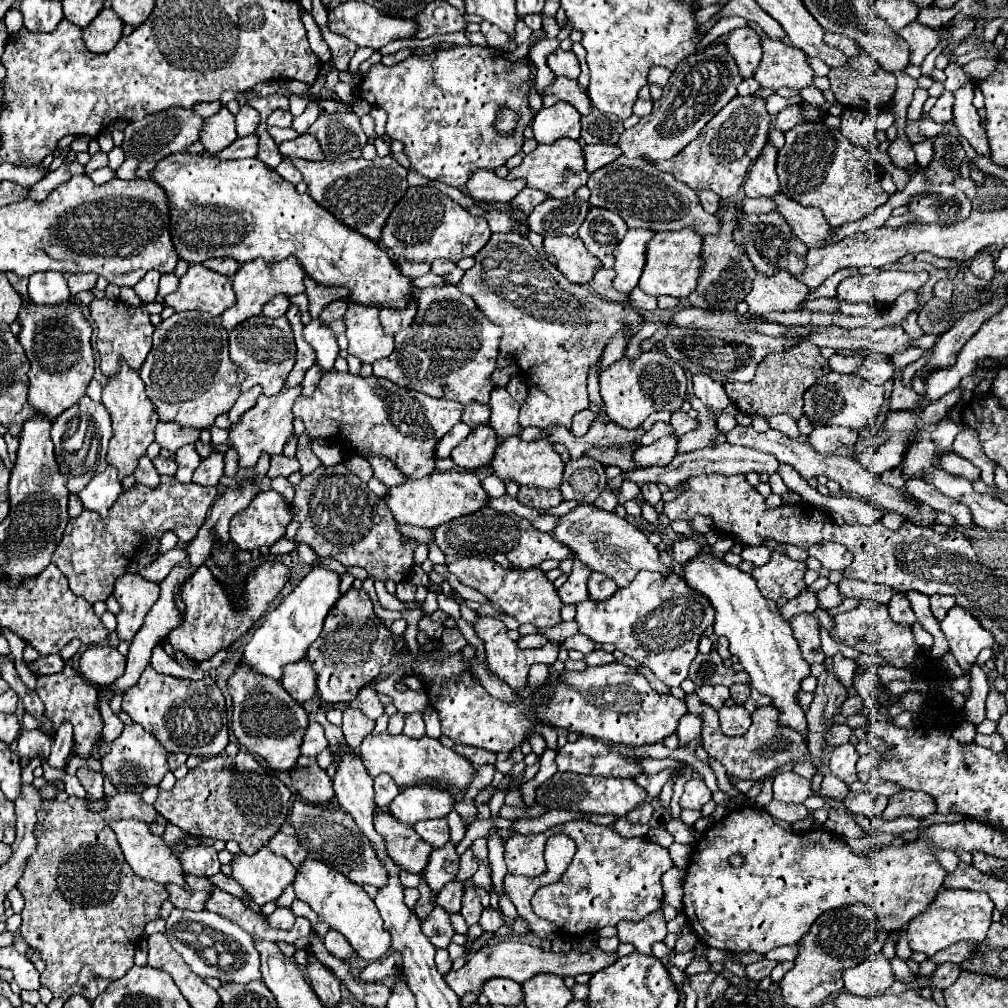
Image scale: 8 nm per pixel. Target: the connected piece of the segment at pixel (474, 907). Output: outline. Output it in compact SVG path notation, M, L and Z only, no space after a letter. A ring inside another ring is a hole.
M466 884L464 886L464 896L462 896L462 910L460 910L464 920L466 920L466 924L468 926L476 924L480 920L482 910L484 910L484 906L480 902L480 896L478 896L476 888L472 884Z

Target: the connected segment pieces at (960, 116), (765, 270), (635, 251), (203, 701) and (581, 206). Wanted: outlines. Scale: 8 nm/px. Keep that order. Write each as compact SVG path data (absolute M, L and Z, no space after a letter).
M968 82L960 90L956 90L954 96L956 96L956 102L954 102L954 124L958 126L960 134L970 142L970 146L978 154L990 156L986 132L980 126L980 116L978 116L976 108L972 106L972 96L974 96L972 82Z
M778 212L742 216L740 228L734 232L734 238L738 244L744 246L756 270L762 272L764 276L774 276L774 272L778 272L776 268L784 268L792 278L796 278L806 268L808 248L798 240L798 236L792 234L790 226L786 224L786 220L782 220L782 216L778 216Z
M628 230L624 240L616 246L614 256L616 256L616 264L614 264L614 288L622 294L630 294L640 280L642 268L646 264L646 244L650 242L650 238L654 236L654 230Z
M146 666L138 684L124 692L122 710L146 732L152 732L156 740L172 754L184 752L200 758L212 758L228 746L224 696L210 676L192 682L160 674L152 666Z
M548 198L544 204L536 206L528 216L532 232L542 236L574 236L578 238L578 228L582 226L590 204L580 198L554 200Z

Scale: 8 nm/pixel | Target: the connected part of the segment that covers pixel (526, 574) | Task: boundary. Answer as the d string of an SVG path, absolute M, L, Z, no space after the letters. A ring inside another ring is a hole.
M462 558L448 566L448 572L454 574L462 584L482 592L490 602L498 604L508 616L516 618L520 624L534 624L538 628L554 626L560 620L560 608L562 602L558 598L556 588L546 578L546 574L540 568L528 568L528 570L510 570L502 568L492 560L482 558Z

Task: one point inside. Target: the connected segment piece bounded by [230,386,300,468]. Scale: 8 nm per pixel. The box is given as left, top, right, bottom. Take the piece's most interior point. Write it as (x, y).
(267, 426)

